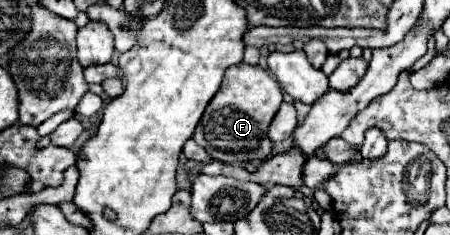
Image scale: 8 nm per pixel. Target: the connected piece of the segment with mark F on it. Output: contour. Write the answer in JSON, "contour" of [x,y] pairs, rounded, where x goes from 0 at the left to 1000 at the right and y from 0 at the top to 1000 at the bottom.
{"contour":[[[536,272],[509,289],[496,366],[464,434],[447,519],[433,545],[429,596],[469,655],[473,681],[500,698],[527,689],[584,689],[602,664],[602,596],[593,545],[629,434],[629,391],[611,332],[602,332],[580,281]]]}

